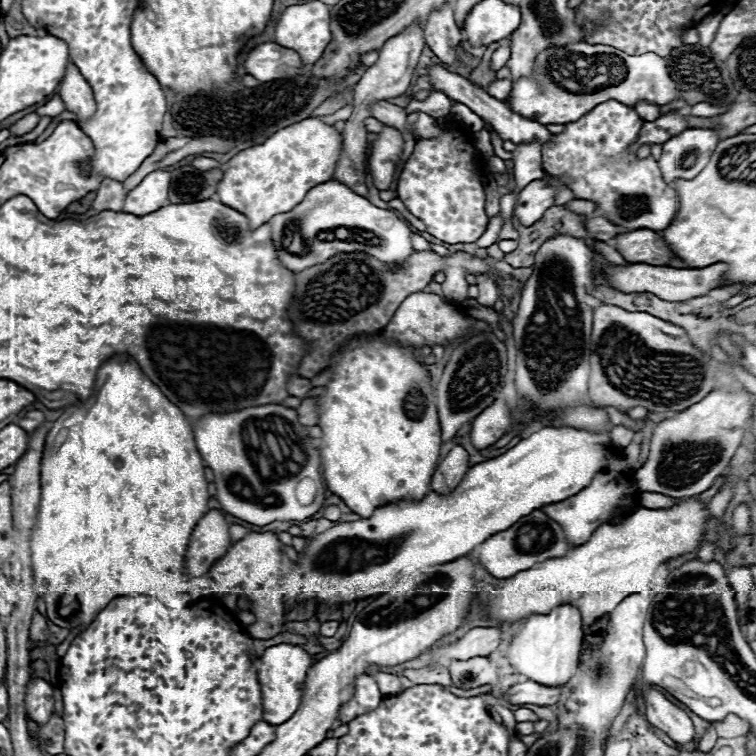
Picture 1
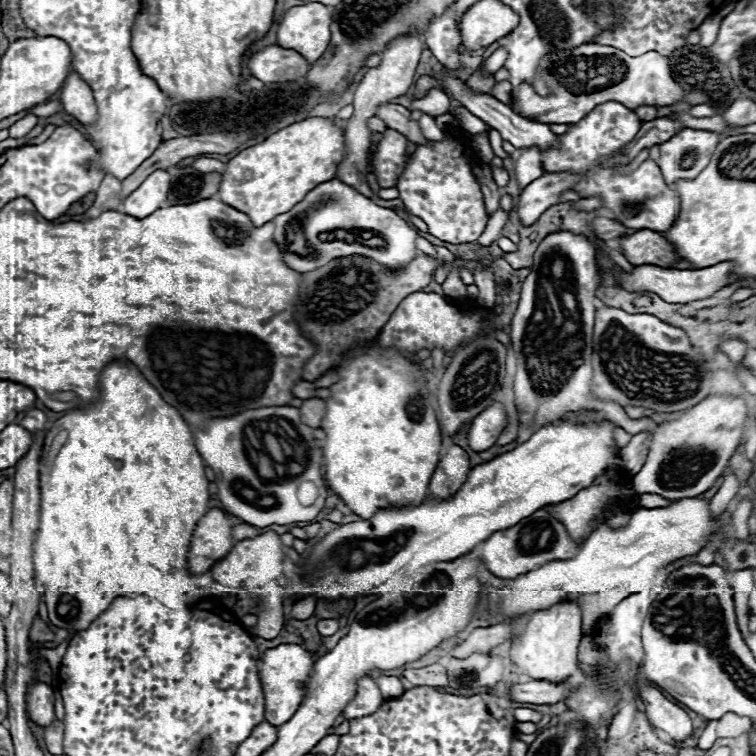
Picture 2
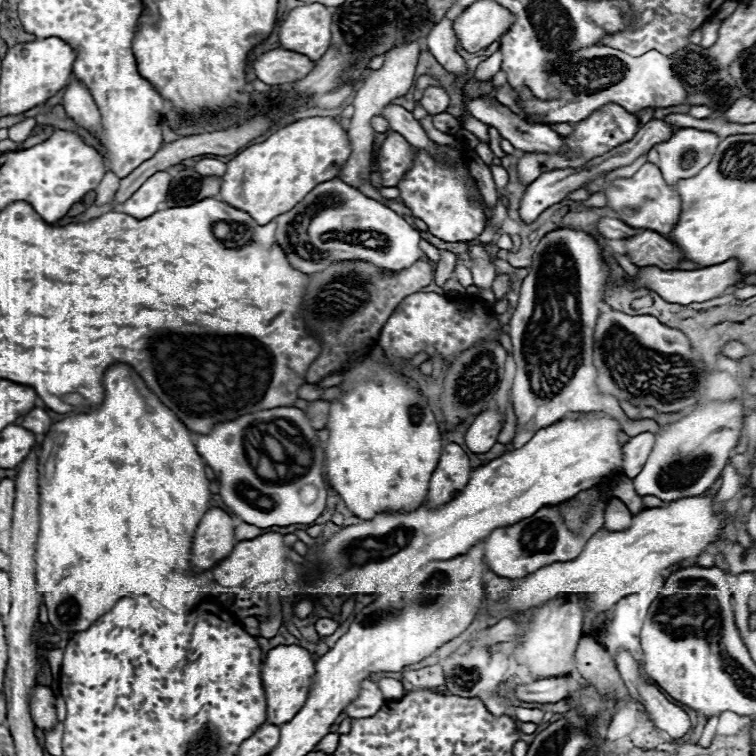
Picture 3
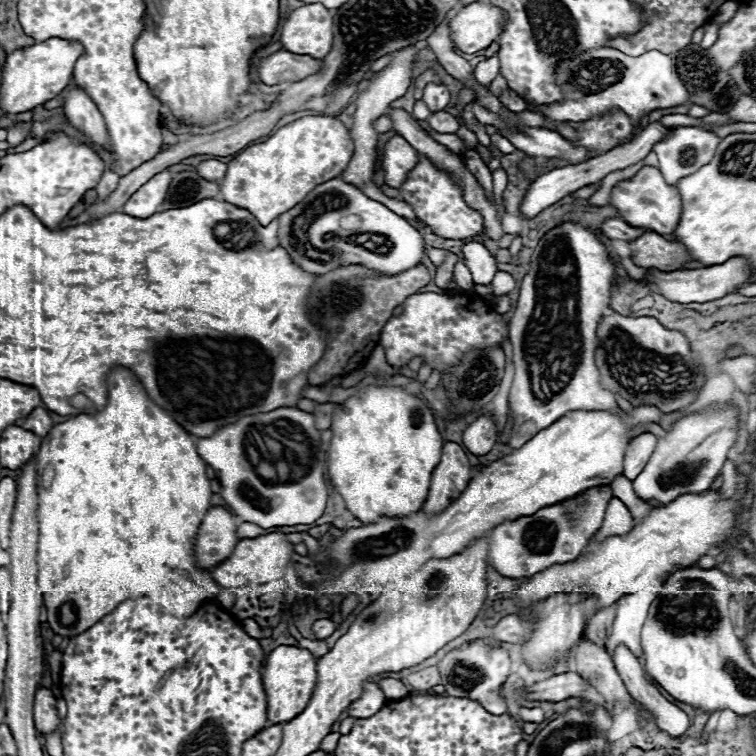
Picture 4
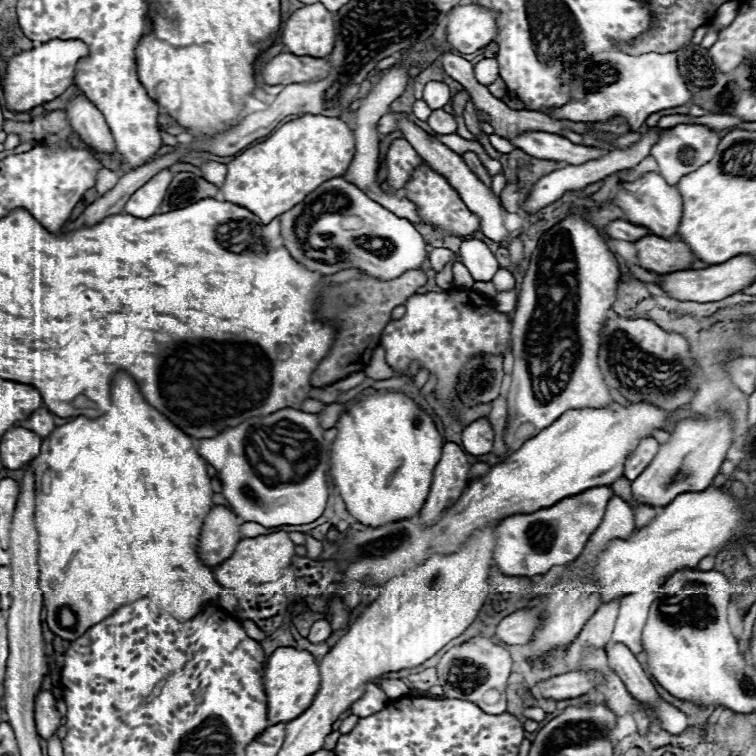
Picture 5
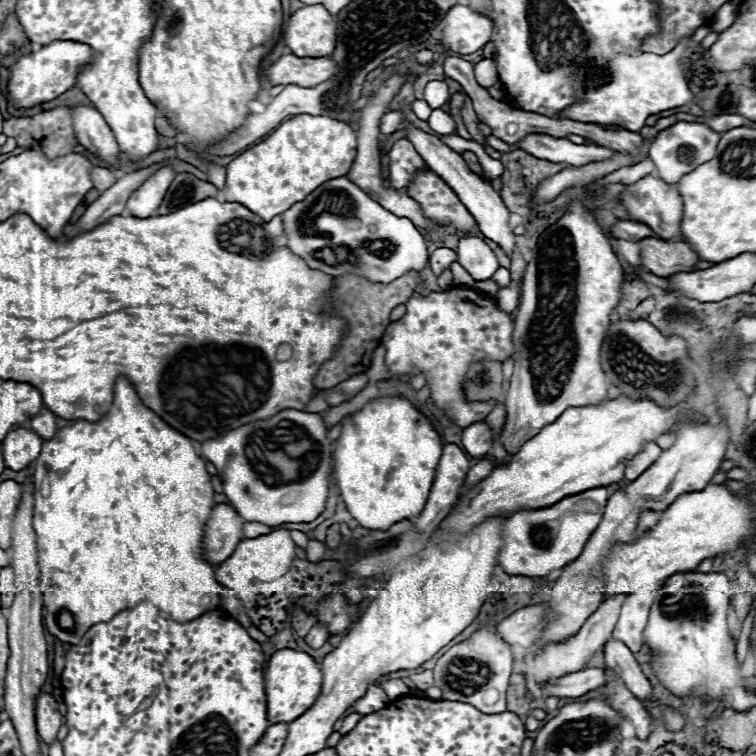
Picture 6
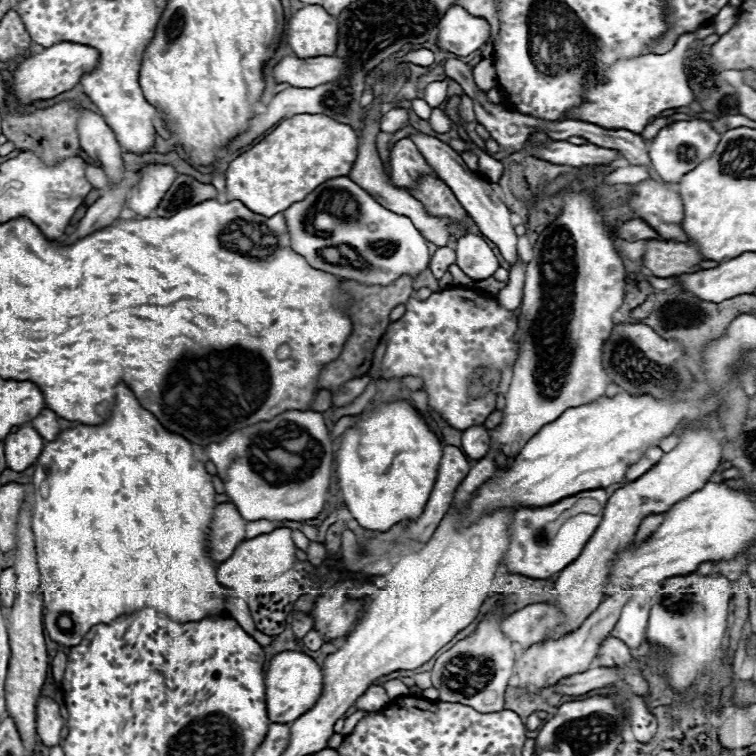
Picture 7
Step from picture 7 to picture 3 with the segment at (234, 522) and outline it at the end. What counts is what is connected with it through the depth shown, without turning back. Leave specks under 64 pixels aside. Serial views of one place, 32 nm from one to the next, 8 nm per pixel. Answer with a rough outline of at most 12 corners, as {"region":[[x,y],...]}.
{"region":[[210,508],[194,534],[190,564],[210,570],[232,552],[232,516]]}

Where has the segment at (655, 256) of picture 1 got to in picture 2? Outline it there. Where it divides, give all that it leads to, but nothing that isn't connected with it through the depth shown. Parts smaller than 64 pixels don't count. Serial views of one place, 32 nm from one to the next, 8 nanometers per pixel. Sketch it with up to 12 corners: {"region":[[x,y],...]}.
{"region":[[654,230],[620,236],[632,264],[672,268],[676,250]]}

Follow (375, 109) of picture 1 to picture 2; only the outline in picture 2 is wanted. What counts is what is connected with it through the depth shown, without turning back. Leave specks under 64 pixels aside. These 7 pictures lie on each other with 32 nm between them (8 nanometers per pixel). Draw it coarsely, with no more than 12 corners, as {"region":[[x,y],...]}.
{"region":[[380,104],[376,116],[414,144],[424,144],[418,124],[398,104]]}

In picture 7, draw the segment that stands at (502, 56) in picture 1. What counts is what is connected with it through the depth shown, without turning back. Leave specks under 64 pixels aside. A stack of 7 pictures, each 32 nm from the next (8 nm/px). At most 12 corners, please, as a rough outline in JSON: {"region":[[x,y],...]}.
{"region":[[492,58],[474,66],[474,80],[482,90],[496,86]]}

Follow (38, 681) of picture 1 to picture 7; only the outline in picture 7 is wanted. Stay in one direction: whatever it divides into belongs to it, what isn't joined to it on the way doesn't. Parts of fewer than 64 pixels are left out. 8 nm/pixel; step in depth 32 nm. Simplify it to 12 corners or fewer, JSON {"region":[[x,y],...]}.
{"region":[[50,696],[36,706],[38,738],[46,746],[60,742],[64,720]]}

